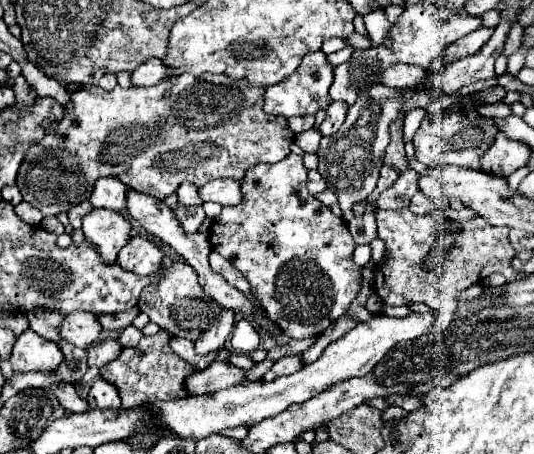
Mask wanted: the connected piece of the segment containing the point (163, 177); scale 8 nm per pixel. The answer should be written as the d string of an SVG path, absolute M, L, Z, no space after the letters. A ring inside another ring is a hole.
M184 73L154 87L132 85L124 89L116 85L112 91L102 87L80 89L72 95L70 107L64 107L66 115L60 123L44 123L48 133L26 153L26 163L22 163L16 185L26 203L34 205L44 215L58 215L92 195L88 191L92 191L94 181L102 177L102 165L106 165L108 177L114 175L122 179L124 185L162 201L176 193L184 181L202 187L212 179L242 179L254 165L278 163L290 155L290 143L296 137L290 131L286 117L270 115L262 109L262 105L264 87L250 85L248 79L230 81L228 75L214 73L206 73L202 77Z

